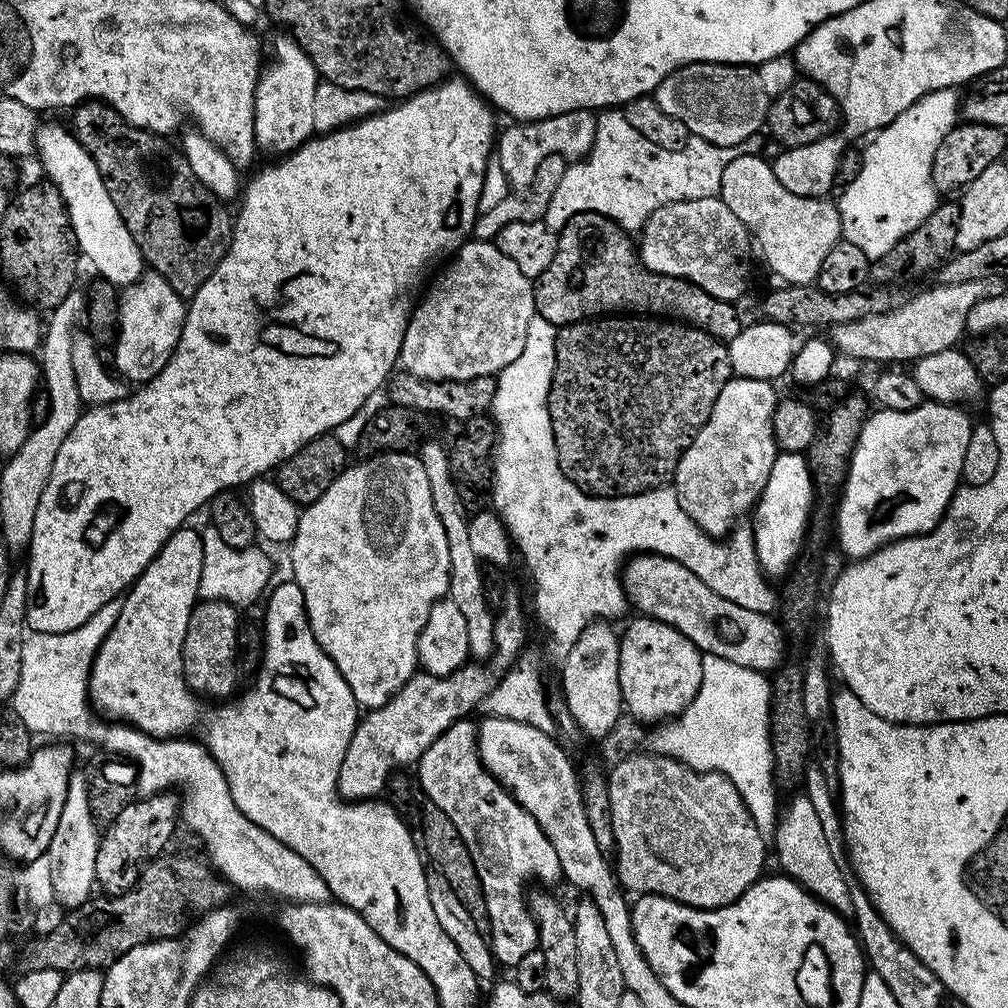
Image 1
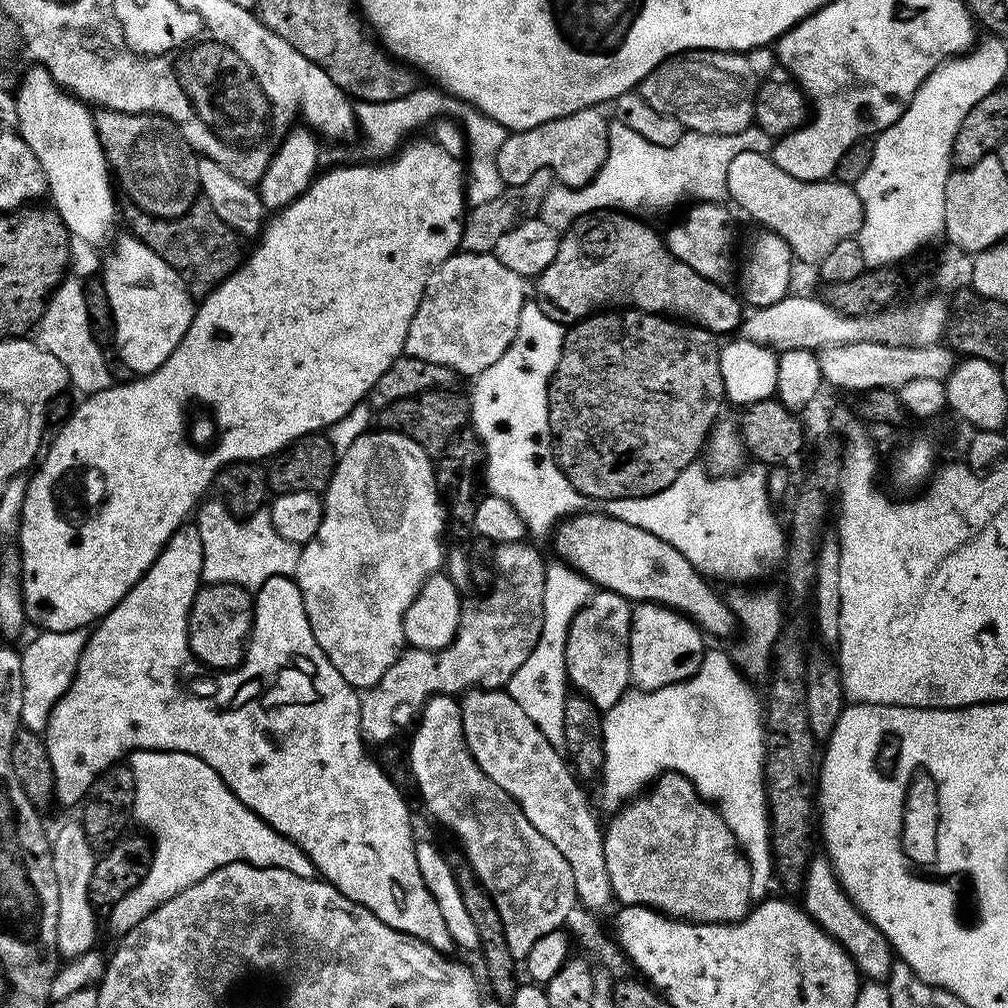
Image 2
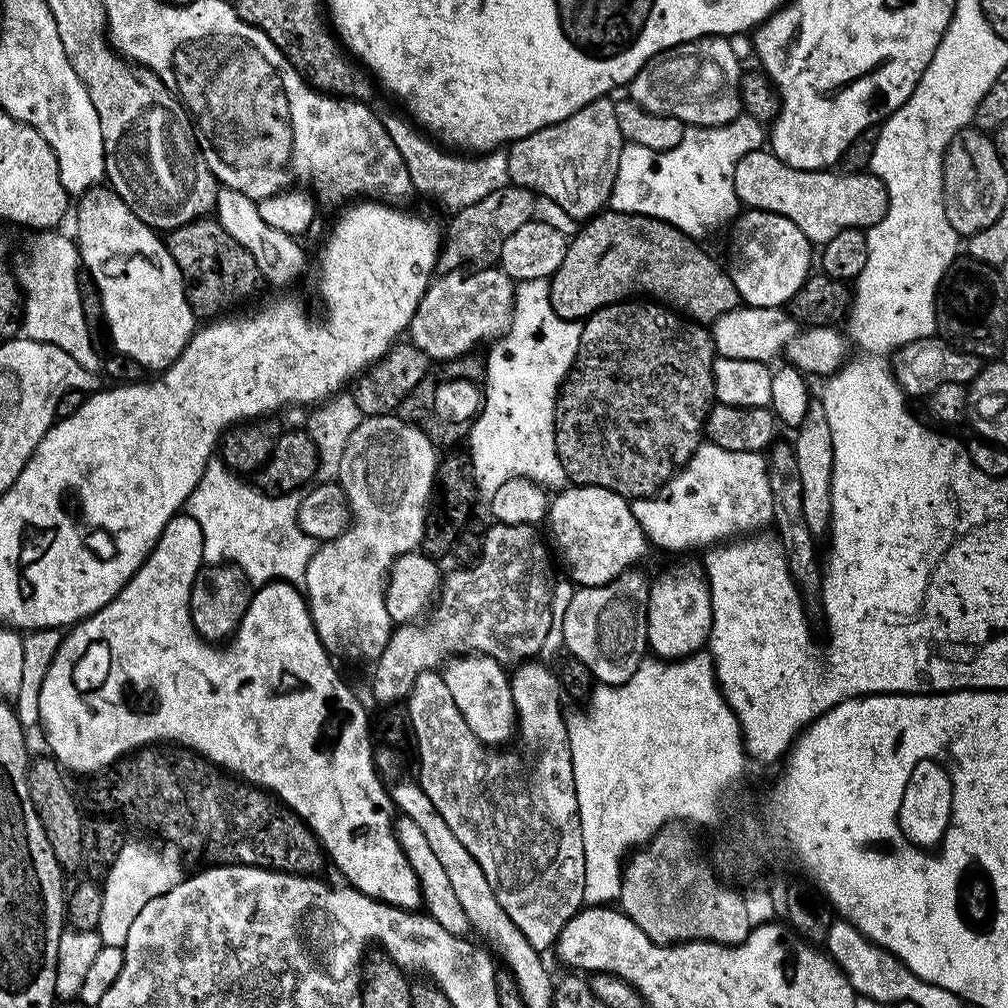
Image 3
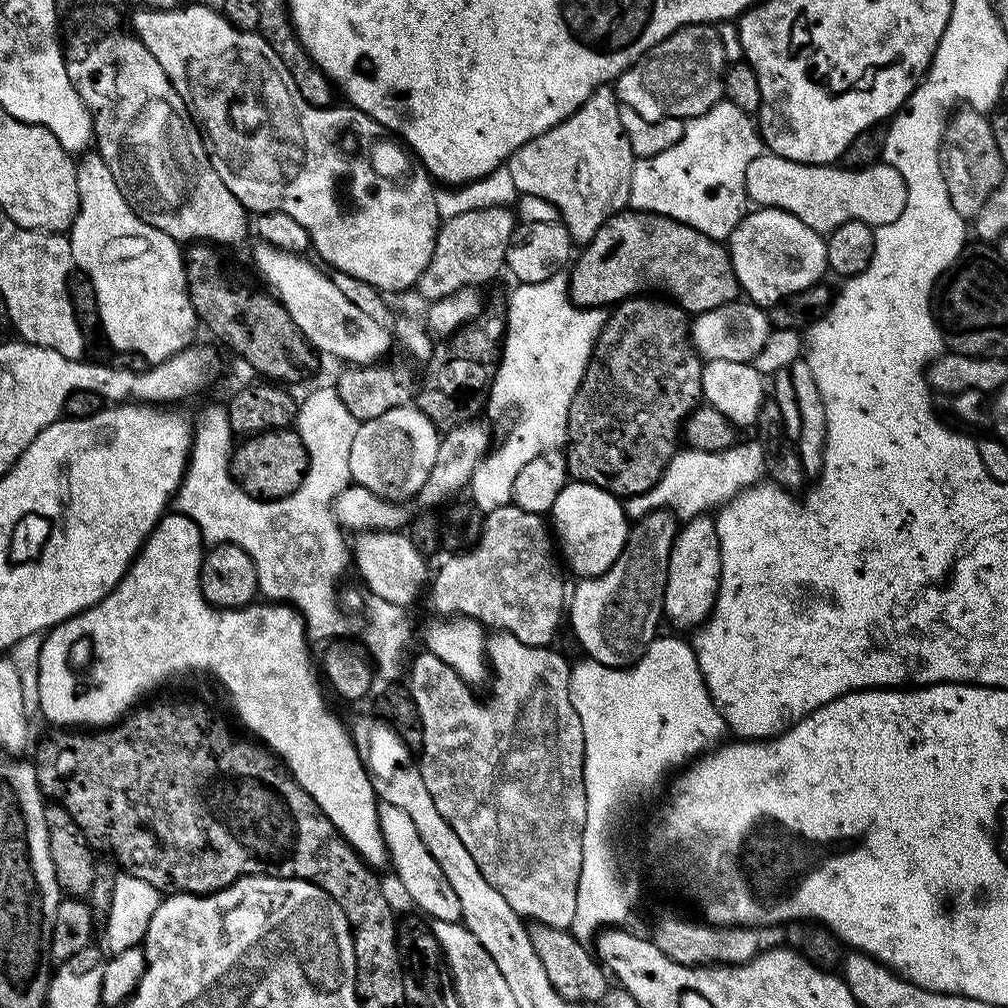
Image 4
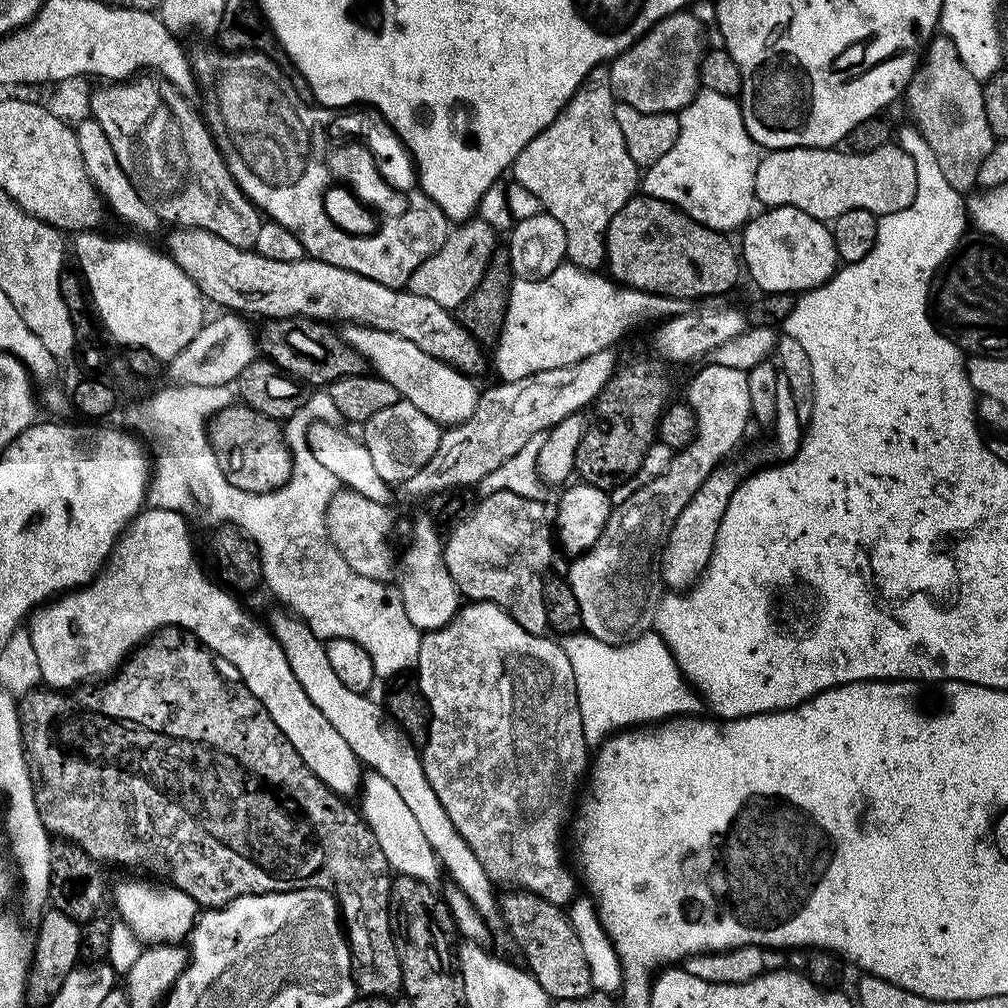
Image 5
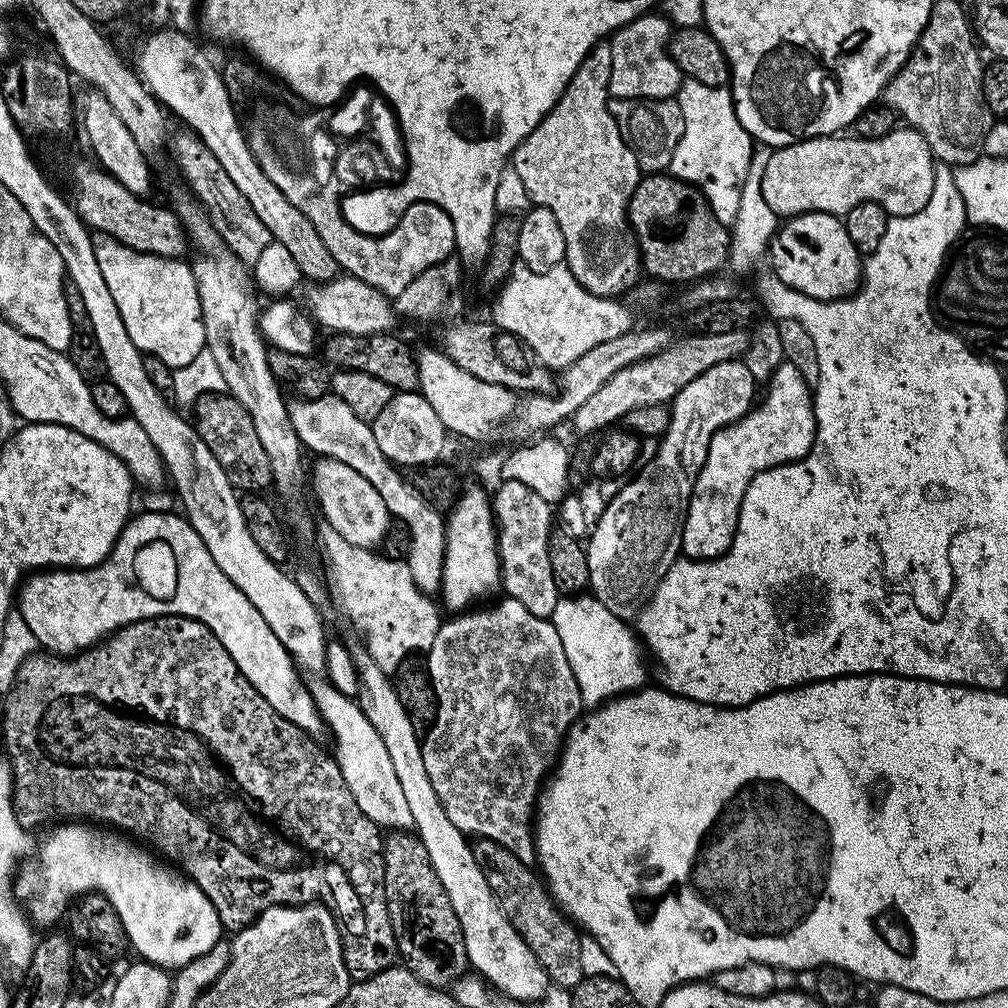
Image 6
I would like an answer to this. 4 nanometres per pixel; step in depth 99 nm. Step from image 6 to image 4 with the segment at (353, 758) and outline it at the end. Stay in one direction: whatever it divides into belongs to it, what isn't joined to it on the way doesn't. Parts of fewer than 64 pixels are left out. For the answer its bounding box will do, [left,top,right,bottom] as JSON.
[378,803,462,922]

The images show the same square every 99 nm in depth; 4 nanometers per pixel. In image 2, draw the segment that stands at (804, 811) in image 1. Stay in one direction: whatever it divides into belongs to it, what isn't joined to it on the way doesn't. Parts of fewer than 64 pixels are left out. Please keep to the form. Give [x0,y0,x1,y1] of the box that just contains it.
[802,855,894,982]

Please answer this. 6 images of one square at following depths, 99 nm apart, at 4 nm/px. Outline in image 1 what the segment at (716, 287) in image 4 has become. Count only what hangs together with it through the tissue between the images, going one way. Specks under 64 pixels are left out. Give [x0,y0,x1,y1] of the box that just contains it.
[535,212,742,341]

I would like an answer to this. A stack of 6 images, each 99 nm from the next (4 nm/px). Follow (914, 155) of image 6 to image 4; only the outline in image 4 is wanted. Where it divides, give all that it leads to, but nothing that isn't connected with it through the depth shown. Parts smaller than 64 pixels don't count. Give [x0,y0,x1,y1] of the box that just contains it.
[746,154,908,234]

